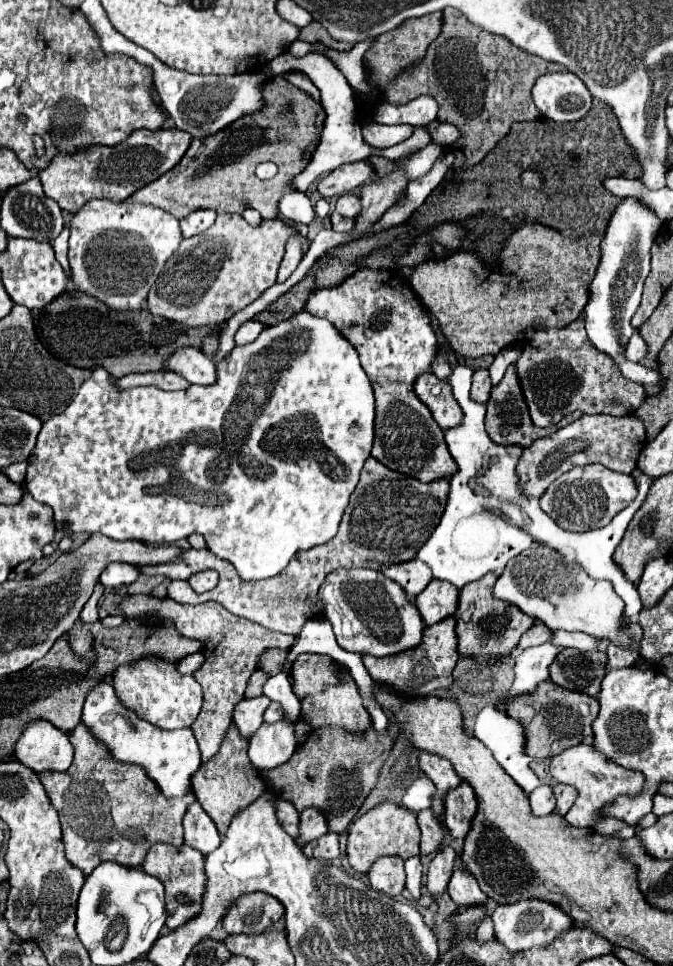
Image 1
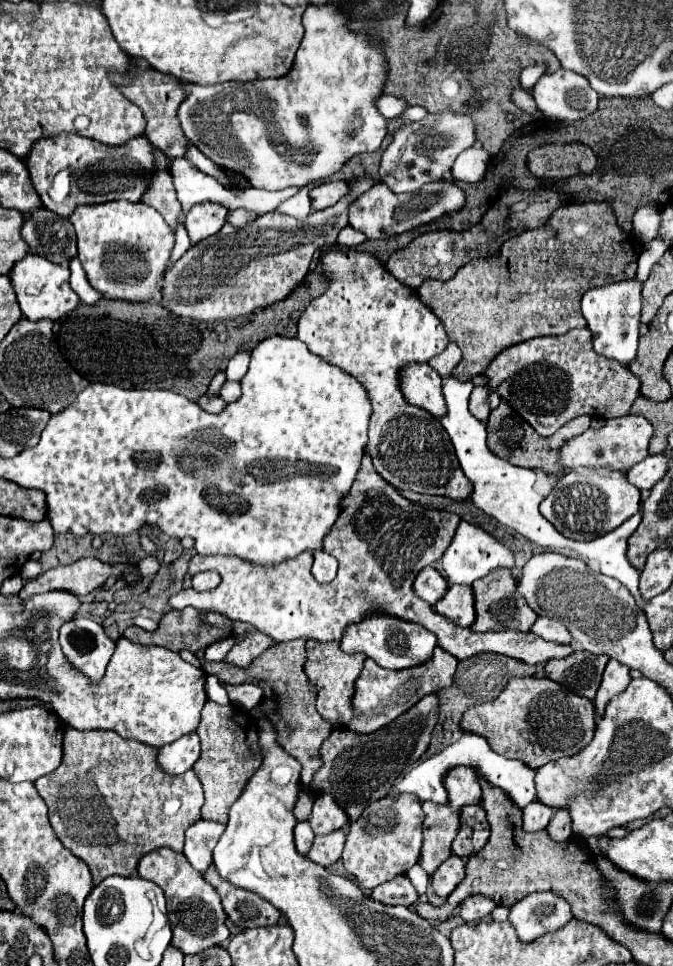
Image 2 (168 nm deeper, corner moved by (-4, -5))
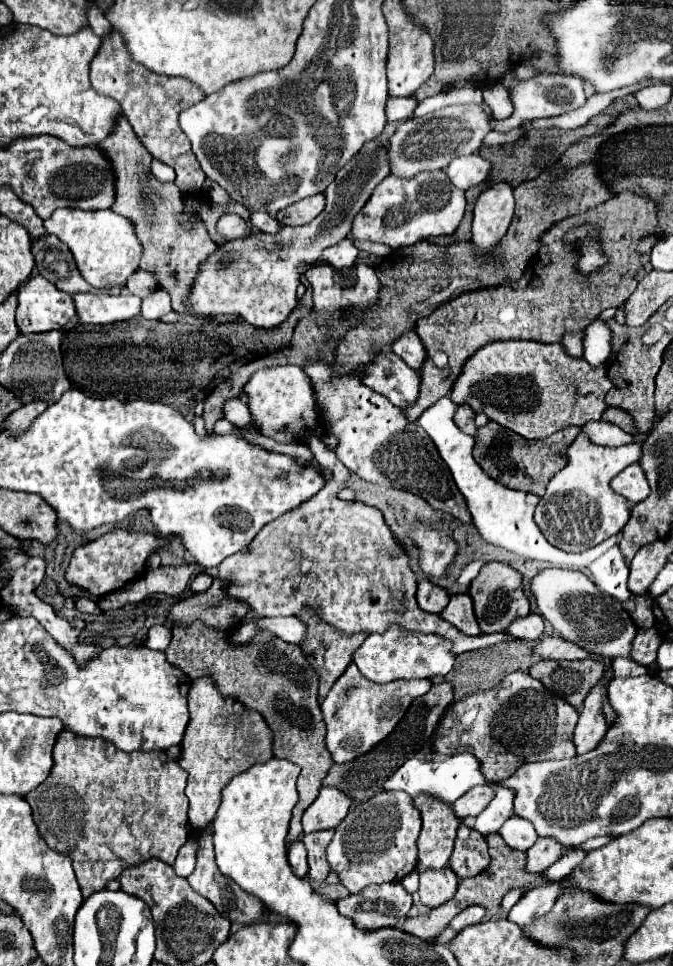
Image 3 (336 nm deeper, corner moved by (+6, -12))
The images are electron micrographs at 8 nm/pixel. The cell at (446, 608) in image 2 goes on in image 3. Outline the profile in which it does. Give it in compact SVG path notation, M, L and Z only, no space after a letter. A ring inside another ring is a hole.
M455 594L455 596L451 596L447 608L441 612L441 618L451 622L463 634L469 634L469 636L481 634L481 628L477 624L475 612L473 612L473 600L471 600L469 594Z

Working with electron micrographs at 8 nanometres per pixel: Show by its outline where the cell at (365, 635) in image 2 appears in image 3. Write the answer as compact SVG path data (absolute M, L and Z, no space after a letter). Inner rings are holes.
M391 626L387 632L377 634L377 638L367 638L355 652L353 662L359 672L377 684L387 684L393 680L409 678L443 678L455 664L455 654L451 652L451 640L437 634L405 632L399 626Z

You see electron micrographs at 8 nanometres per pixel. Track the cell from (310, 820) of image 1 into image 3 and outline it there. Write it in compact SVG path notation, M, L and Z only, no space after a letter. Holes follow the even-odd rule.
M321 788L317 800L303 814L303 832L311 834L317 830L337 828L337 824L347 816L353 800L345 796L339 788Z

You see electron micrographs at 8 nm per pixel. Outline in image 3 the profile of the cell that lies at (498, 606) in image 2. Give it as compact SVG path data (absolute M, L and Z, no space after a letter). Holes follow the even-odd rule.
M487 562L481 568L479 576L471 582L469 594L473 598L479 626L485 634L503 632L515 618L527 616L531 612L531 604L523 588L523 576L517 570L513 570L509 564L503 564L503 562Z

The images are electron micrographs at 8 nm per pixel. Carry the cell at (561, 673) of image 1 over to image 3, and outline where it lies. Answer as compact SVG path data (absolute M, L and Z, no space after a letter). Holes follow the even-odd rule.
M541 660L529 668L533 678L541 680L545 688L575 708L579 708L591 688L601 682L603 672L605 666L595 660Z

